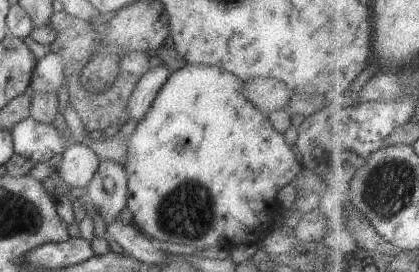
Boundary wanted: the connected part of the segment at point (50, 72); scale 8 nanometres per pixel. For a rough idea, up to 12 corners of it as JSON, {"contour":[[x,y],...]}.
{"contour":[[47,49],[37,60],[30,91],[59,91],[64,63]]}

